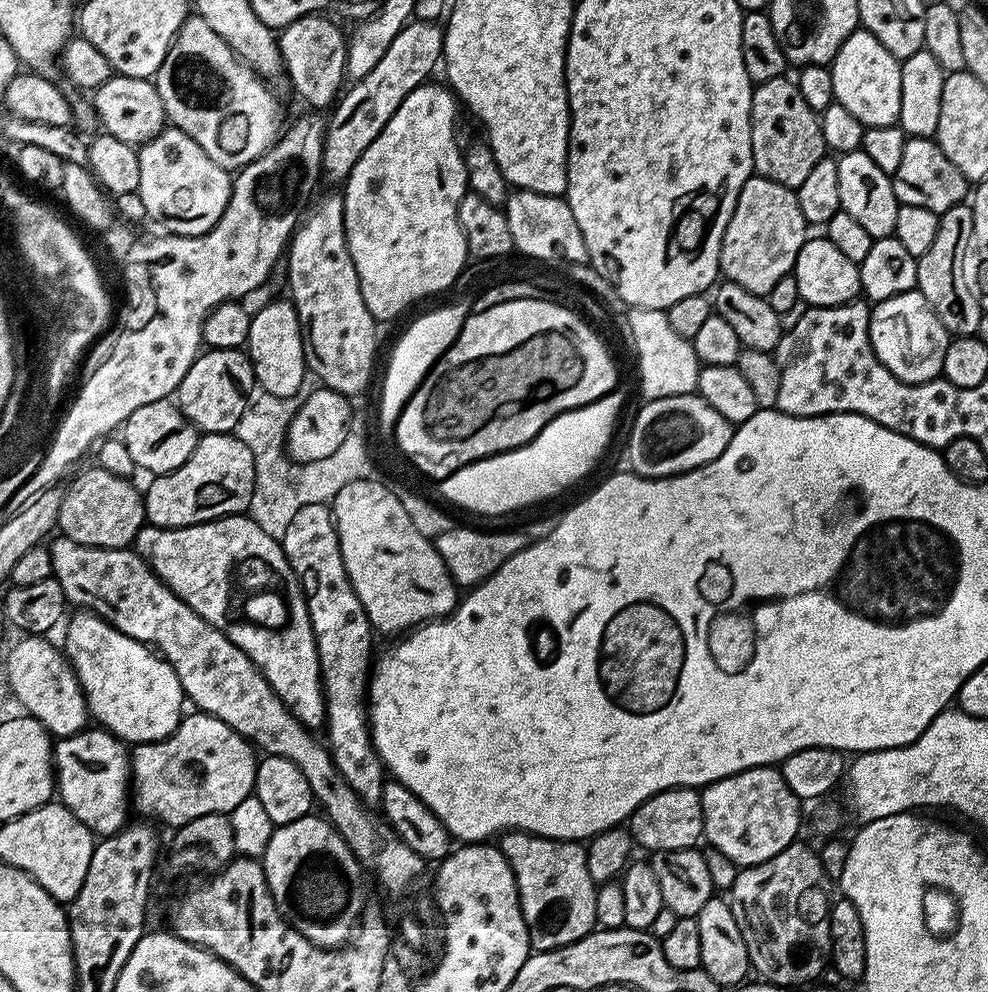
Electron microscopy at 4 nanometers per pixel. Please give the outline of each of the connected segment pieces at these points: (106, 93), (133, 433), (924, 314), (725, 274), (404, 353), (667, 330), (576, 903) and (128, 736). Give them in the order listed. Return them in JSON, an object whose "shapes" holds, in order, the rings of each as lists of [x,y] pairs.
{"shapes":[[[[114,74],[106,82],[99,84],[91,96],[90,103],[95,119],[104,127],[101,129],[122,142],[133,146],[145,144],[166,127],[162,98],[158,98],[158,90],[152,80]]],[[[171,399],[159,400],[130,414],[128,421],[122,425],[122,439],[137,469],[145,468],[151,474],[161,476],[178,470],[178,466],[182,466],[182,462],[194,454],[198,429],[180,413]]],[[[919,290],[894,294],[894,298],[871,305],[870,342],[874,354],[903,384],[921,384],[937,379],[944,371],[950,333],[934,314]]],[[[754,174],[742,186],[734,214],[722,234],[720,276],[727,283],[750,290],[750,294],[767,297],[774,285],[795,269],[798,250],[802,250],[806,239],[804,231],[804,215],[795,191]]],[[[467,301],[432,310],[418,317],[395,344],[386,366],[378,408],[378,432],[384,443],[389,445],[393,443],[397,419],[400,417],[405,403],[439,360],[441,354],[457,340],[461,328],[465,324],[465,318],[469,314],[470,306]]],[[[629,307],[627,316],[628,332],[636,347],[636,364],[640,367],[640,392],[644,395],[643,399],[650,401],[667,396],[693,395],[702,365],[692,341],[682,338],[682,334],[670,326],[667,311],[663,308]]],[[[505,832],[499,837],[500,853],[510,862],[518,886],[522,918],[528,927],[532,952],[545,952],[578,942],[596,927],[597,885],[586,870],[586,848],[574,840],[551,840],[529,832]]],[[[76,610],[73,613],[66,620],[68,629],[64,632],[62,651],[84,689],[89,717],[104,731],[111,732],[129,746],[165,740],[171,732],[176,731],[186,712],[186,697],[182,682],[178,682],[178,674],[174,674],[174,666],[170,666],[149,645],[122,634],[96,613],[87,610]]]]}

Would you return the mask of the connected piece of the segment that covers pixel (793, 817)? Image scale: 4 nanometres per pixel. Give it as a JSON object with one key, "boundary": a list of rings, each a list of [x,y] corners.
{"boundary":[[[779,767],[751,768],[722,778],[700,792],[700,801],[704,815],[703,839],[740,868],[766,862],[766,858],[774,858],[786,846],[797,843],[802,802],[786,786]]]}

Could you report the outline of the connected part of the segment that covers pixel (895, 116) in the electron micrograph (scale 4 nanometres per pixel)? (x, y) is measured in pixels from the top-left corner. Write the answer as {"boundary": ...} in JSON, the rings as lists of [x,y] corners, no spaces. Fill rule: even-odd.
{"boundary":[[[857,30],[842,42],[838,54],[830,65],[834,78],[835,103],[846,106],[858,122],[867,127],[890,126],[900,119],[902,106],[902,78],[900,77],[901,61],[896,59],[874,34],[867,30]]]}

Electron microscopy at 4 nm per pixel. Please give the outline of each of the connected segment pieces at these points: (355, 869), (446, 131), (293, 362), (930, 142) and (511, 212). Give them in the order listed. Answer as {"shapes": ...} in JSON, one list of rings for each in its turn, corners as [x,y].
{"shapes":[[[[309,814],[289,824],[273,827],[262,857],[264,881],[281,916],[292,929],[319,948],[338,948],[348,943],[365,907],[362,865],[346,842],[320,814]]],[[[432,83],[419,84],[413,92],[406,94],[402,106],[398,106],[398,110],[394,110],[394,118],[390,118],[390,122],[386,122],[382,134],[378,134],[378,138],[374,138],[374,142],[370,142],[370,146],[366,146],[362,158],[358,158],[354,170],[349,174],[342,188],[346,246],[350,250],[350,258],[354,262],[354,270],[358,274],[358,286],[362,290],[362,302],[366,302],[366,310],[370,310],[370,314],[377,322],[392,320],[403,308],[410,307],[415,300],[420,300],[423,296],[432,296],[435,292],[450,287],[459,278],[464,263],[469,263],[470,260],[466,238],[462,234],[462,226],[458,222],[458,206],[462,202],[464,193],[468,191],[468,171],[464,165],[462,144],[456,141],[458,100],[451,88],[443,83],[440,83],[441,85]]],[[[291,299],[272,300],[251,313],[248,322],[248,361],[256,375],[256,384],[276,398],[299,397],[299,388],[306,371],[304,343],[300,333],[300,319]]],[[[926,136],[905,139],[902,162],[892,175],[892,185],[894,194],[901,204],[926,206],[926,210],[938,213],[950,210],[956,204],[965,203],[970,192],[970,182],[962,174],[962,170],[958,170],[958,166],[954,166],[954,162],[950,162],[950,158],[942,154],[935,139]]],[[[525,188],[509,191],[508,200],[503,204],[506,222],[510,222],[513,249],[532,260],[564,260],[563,263],[585,263],[588,259],[585,239],[574,219],[573,211],[567,199],[559,196],[547,196],[541,192],[531,192]]]]}

